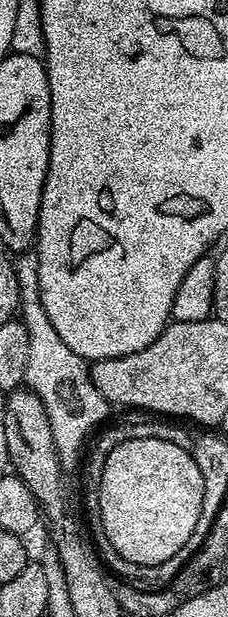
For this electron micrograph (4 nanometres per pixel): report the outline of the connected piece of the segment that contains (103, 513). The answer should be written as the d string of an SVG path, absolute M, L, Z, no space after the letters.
M156 437L124 441L116 445L116 449L112 449L104 461L104 469L96 485L96 515L106 519L106 535L114 539L114 547L118 547L126 559L138 559L138 563L162 563L162 559L170 559L170 555L182 547L186 535L190 535L190 527L194 527L194 519L198 519L198 503L202 503L203 485L204 477L187 448Z

